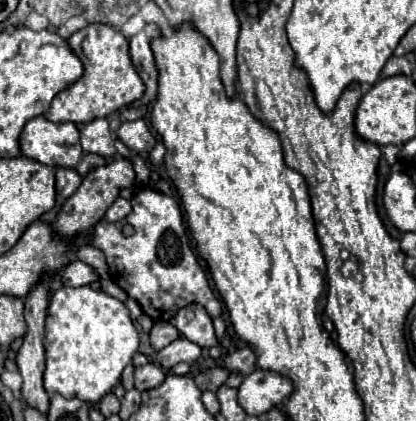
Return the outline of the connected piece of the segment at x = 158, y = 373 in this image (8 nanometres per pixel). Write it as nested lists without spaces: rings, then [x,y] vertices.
[[[148,362],[146,366],[136,368],[134,378],[136,378],[136,388],[138,388],[140,392],[144,392],[144,390],[150,390],[150,388],[156,388],[158,384],[162,384],[162,380],[164,380],[166,376],[164,376],[164,372],[162,372],[160,366]]]

